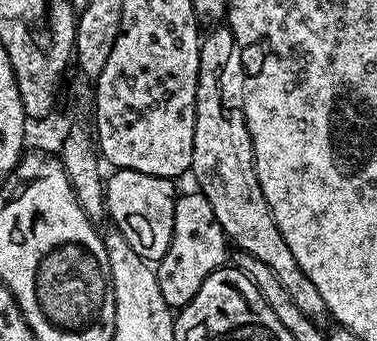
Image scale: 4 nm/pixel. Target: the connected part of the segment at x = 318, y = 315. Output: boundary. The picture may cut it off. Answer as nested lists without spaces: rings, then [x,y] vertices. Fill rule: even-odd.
[[[221,24],[210,29],[201,39],[199,52],[191,178],[197,181],[196,189],[207,200],[207,204],[211,204],[215,220],[219,220],[226,239],[232,245],[234,242],[237,250],[255,256],[255,260],[263,260],[263,264],[267,264],[267,268],[279,276],[279,284],[287,288],[291,300],[295,300],[303,316],[316,324],[325,324],[323,322],[328,323],[331,318],[327,304],[323,296],[319,296],[319,288],[311,284],[307,272],[299,268],[299,260],[291,256],[291,248],[287,248],[287,240],[283,240],[279,224],[275,224],[275,216],[257,179],[251,132],[243,112],[245,76],[241,47],[228,25]]]

